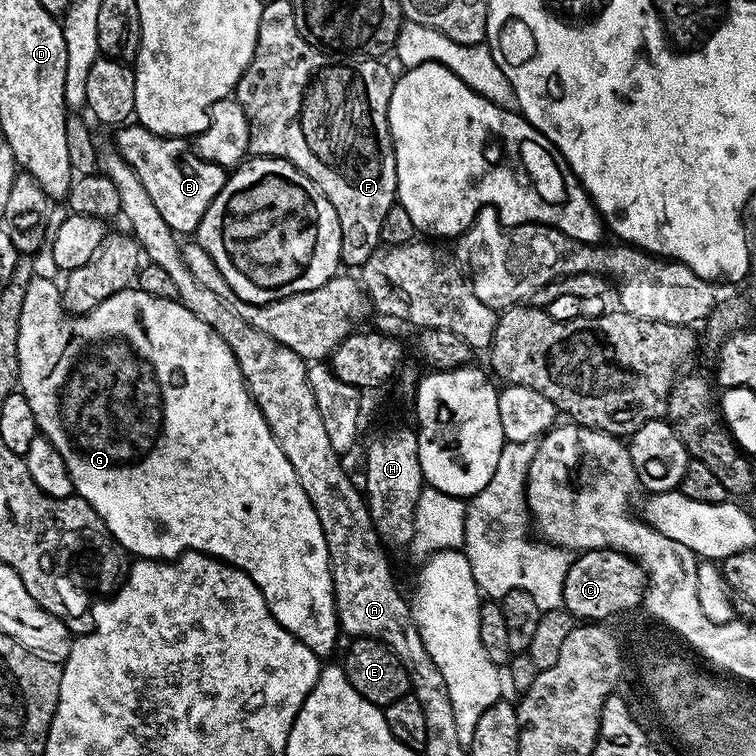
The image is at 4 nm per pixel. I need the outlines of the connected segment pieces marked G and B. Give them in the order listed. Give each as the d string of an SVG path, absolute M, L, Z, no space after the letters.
M36 274L29 282L18 328L18 388L23 392L26 402L30 402L30 410L34 410L34 422L39 435L53 444L54 450L62 456L68 467L73 493L82 497L100 515L116 543L125 553L133 552L133 557L141 560L175 560L184 552L205 552L216 560L242 569L266 598L268 609L277 622L306 646L310 646L316 656L327 658L336 644L338 625L332 589L332 563L328 560L322 522L318 522L318 514L314 514L314 506L310 506L310 498L306 498L306 490L302 490L302 482L298 482L298 474L294 474L290 458L282 454L282 446L278 446L266 418L262 418L248 387L244 385L240 367L230 346L226 346L226 342L222 342L219 334L210 330L202 318L190 314L190 310L186 310L179 300L154 298L138 286L124 288L118 294L98 302L94 310L75 318L65 318L59 311L52 312L52 295L55 292L57 295L58 284L47 280L42 274Z
M129 122L117 127L115 151L138 174L138 182L150 194L150 202L162 214L162 222L177 234L195 233L202 222L202 214L218 198L226 179L226 170L214 162L198 158L195 147L179 136L159 136L146 130L138 122Z

